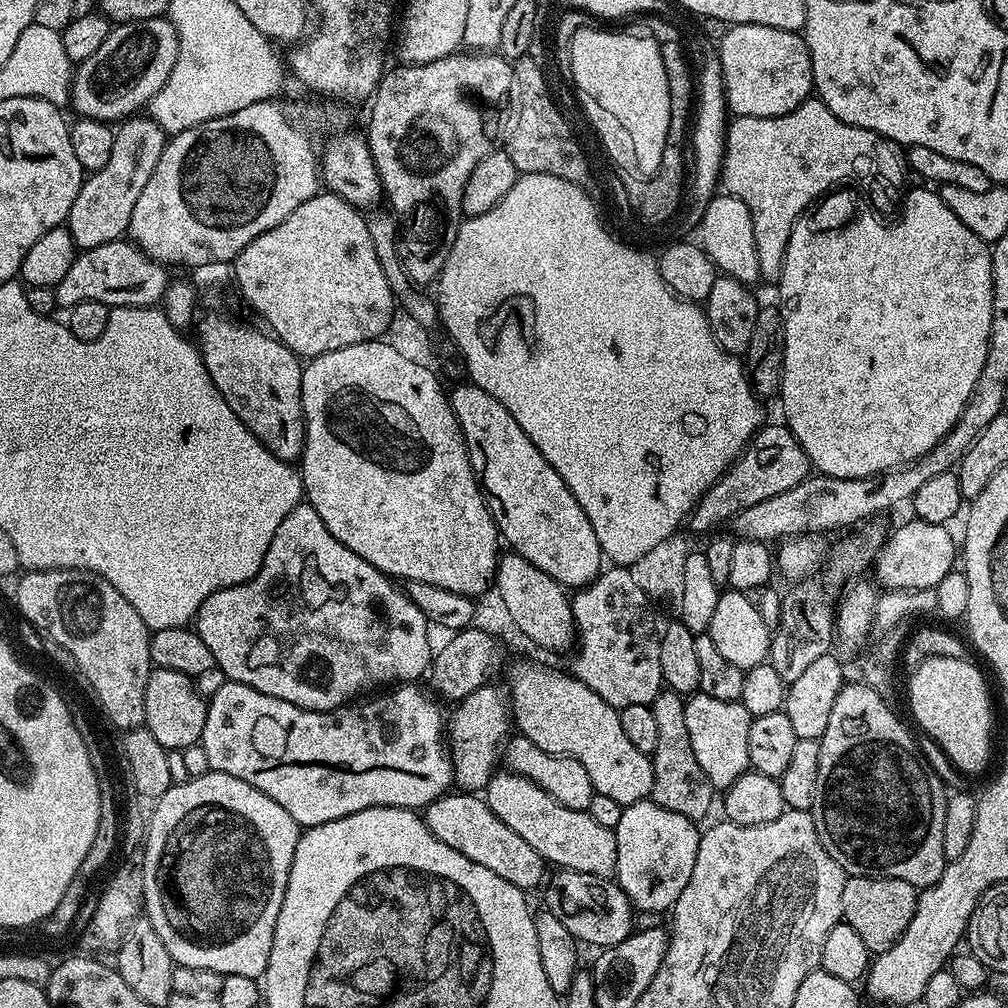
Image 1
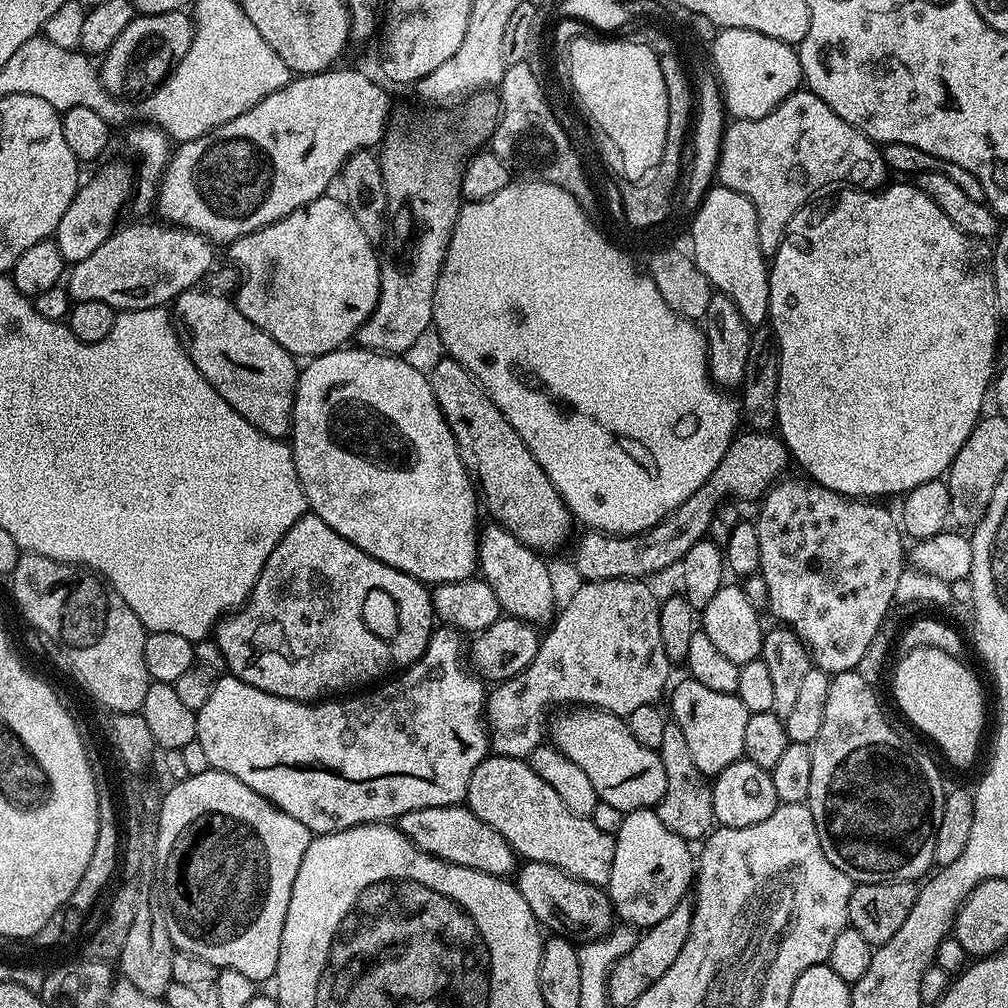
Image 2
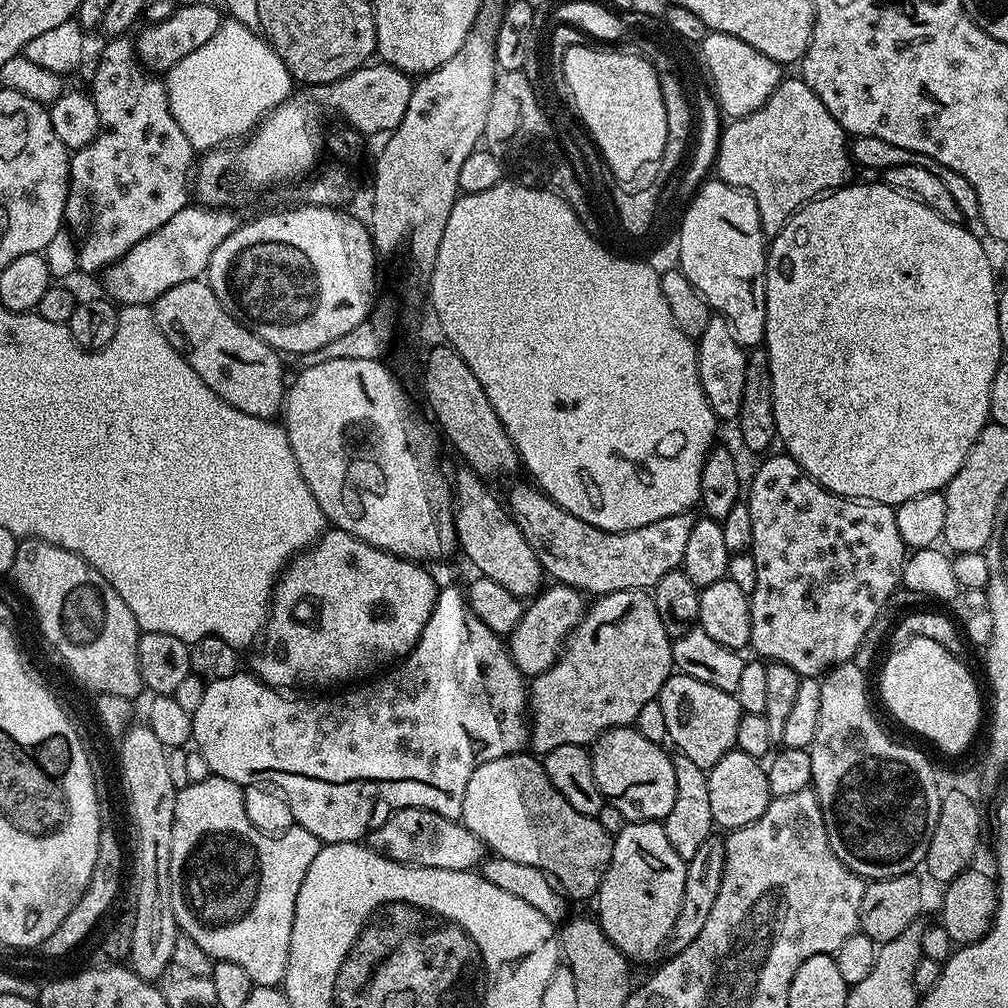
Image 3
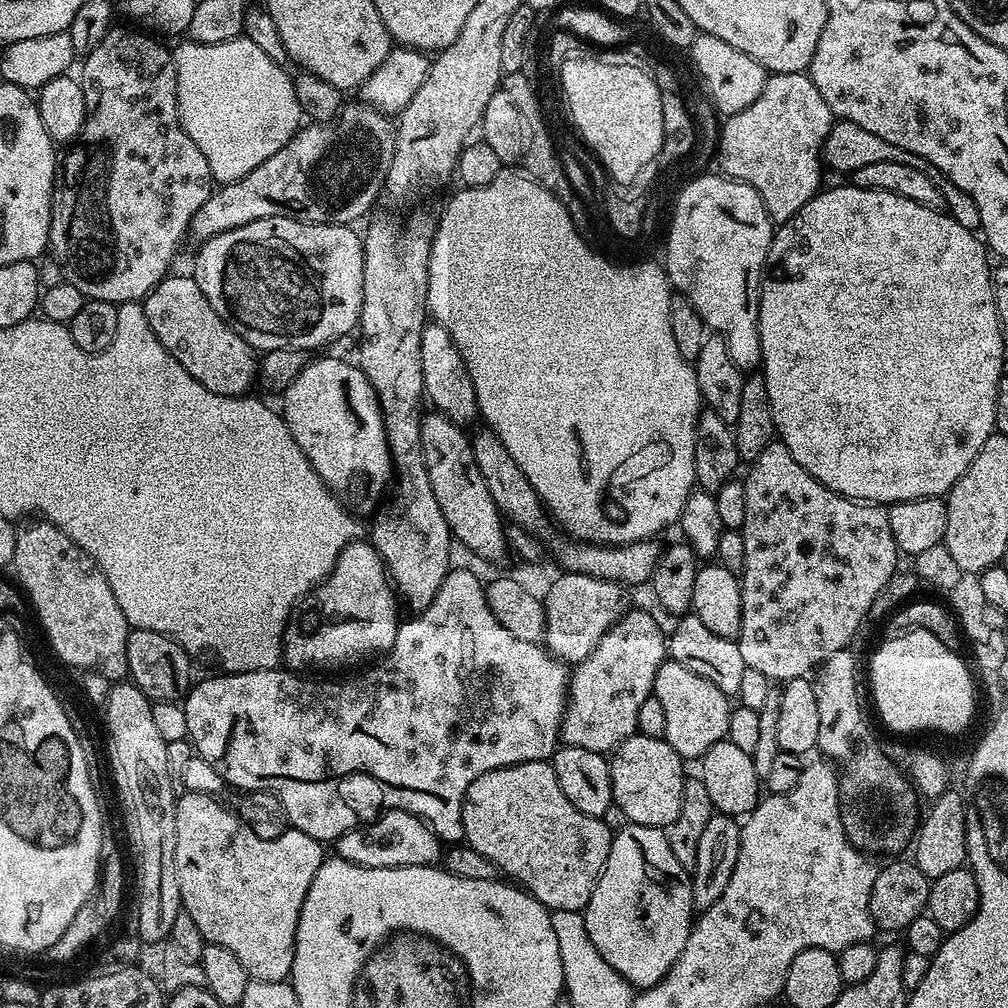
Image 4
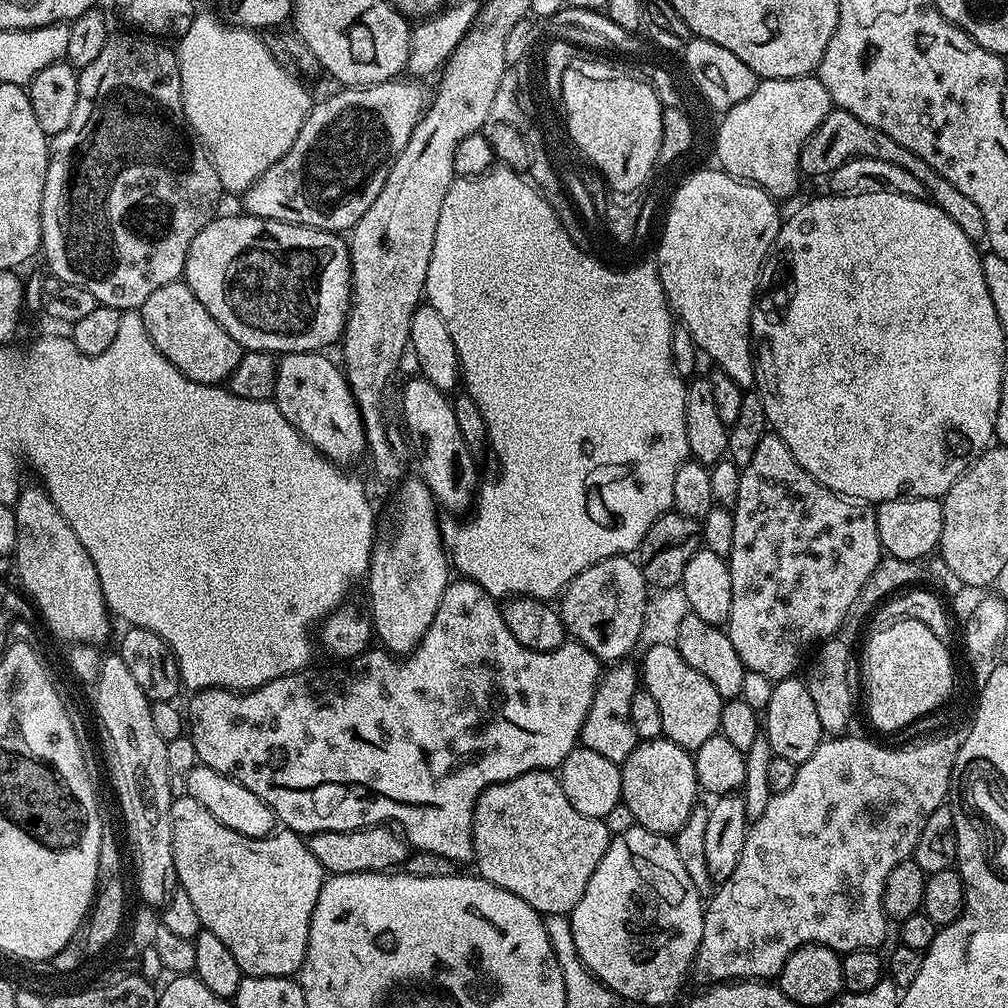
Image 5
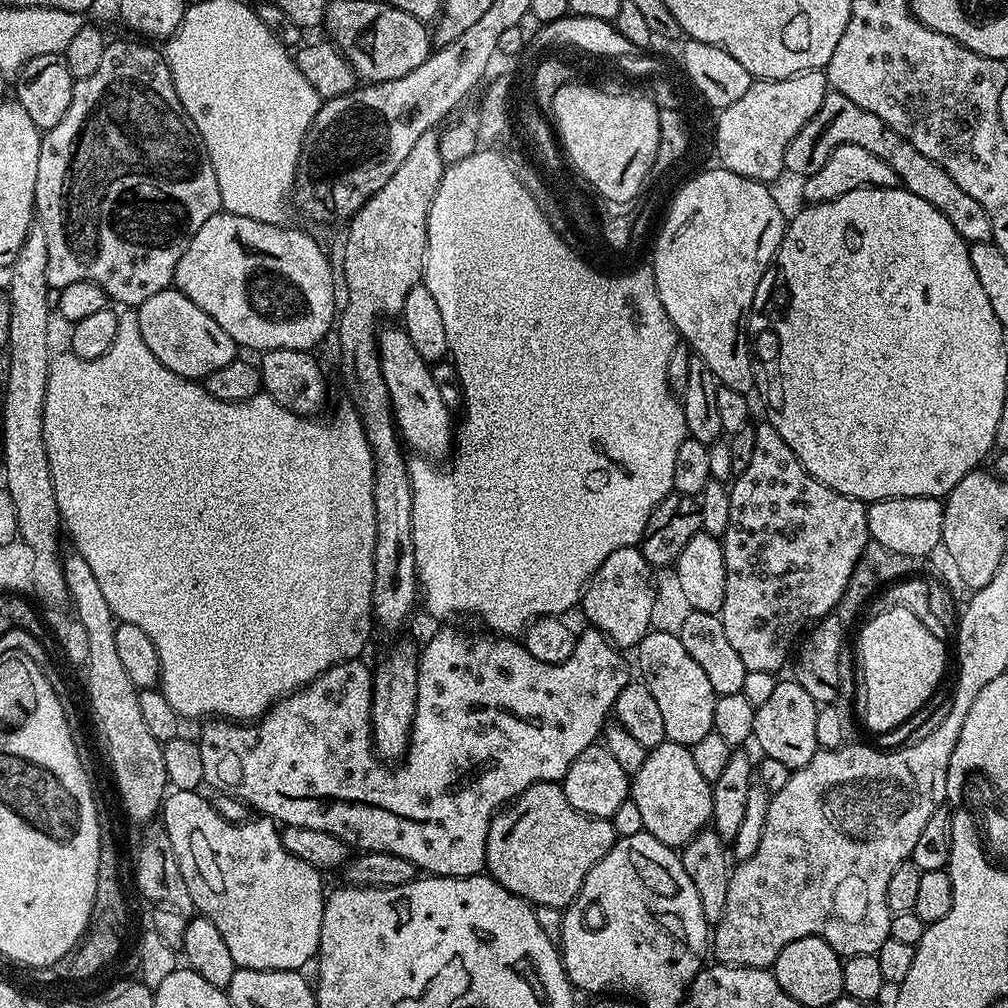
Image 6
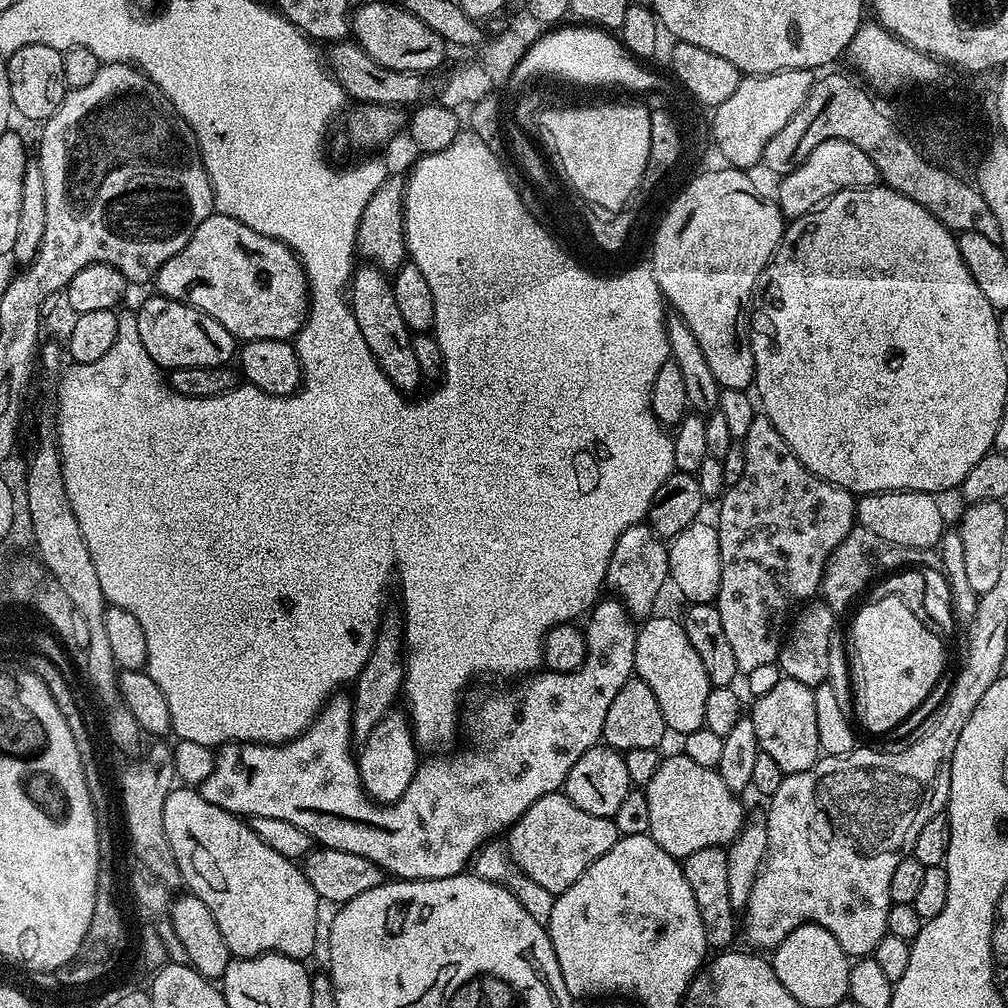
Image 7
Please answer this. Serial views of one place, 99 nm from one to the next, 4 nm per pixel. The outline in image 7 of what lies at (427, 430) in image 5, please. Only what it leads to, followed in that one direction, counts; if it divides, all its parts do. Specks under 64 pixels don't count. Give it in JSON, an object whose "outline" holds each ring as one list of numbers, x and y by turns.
{"outline":[[364,262,353,271,346,289,346,299,354,314,354,322,358,322,358,330,362,330,362,338,366,338,366,346,370,346,370,354,378,362,378,366,390,378,394,387,405,393,412,394,422,383,418,370,418,361,414,359,412,336,402,322,402,313,394,302,394,290,391,279,380,268]]}

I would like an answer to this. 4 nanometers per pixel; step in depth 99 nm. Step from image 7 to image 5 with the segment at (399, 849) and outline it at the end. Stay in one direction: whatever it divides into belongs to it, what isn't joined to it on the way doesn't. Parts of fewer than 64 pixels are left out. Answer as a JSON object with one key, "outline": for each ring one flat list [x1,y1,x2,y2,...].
{"outline":[[463,578,453,579,446,586,438,614,434,614,434,622,430,622,430,630,426,630,413,652,397,658,383,647,374,648,351,657,347,662,337,663,340,664,337,668,309,666,302,672,279,676,260,688,249,688,246,692,234,692,230,688,199,689,193,695,196,697,188,704,188,712,186,708,186,724,194,742,197,761,238,781,247,790,252,790,272,808,277,821,285,829,297,834,326,830,349,832,391,822,417,852,442,854,442,858,457,862,471,861,472,819,476,799,498,782,518,778,527,772,559,769,560,763,578,747,580,731,594,702,596,686,602,675,602,661,587,646,571,638,565,639,564,645,553,652,536,652,533,648,522,646,522,642,510,634,497,597,490,595,473,580]]}

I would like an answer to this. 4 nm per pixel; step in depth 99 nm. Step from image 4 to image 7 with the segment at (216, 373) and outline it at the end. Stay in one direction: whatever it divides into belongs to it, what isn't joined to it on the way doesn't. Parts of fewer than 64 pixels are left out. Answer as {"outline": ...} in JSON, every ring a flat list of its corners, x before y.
{"outline":[[152,294,135,309,138,318,138,338,146,346,146,354,154,358,161,369,171,370,182,366,206,366,222,368,233,363,238,352,236,337,229,334,210,314,189,304,171,300,159,294]]}

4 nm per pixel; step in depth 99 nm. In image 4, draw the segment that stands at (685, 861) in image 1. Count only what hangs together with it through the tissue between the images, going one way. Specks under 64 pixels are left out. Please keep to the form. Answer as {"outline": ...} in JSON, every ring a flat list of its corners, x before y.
{"outline":[[629,822,613,835,606,866,583,914,594,950,633,989,654,986,667,974,690,938,694,909,689,869,674,858,668,837,661,829]]}

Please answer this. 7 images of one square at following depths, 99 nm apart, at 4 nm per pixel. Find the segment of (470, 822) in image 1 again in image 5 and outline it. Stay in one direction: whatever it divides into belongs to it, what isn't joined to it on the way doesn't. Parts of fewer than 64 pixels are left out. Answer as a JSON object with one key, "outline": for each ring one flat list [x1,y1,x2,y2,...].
{"outline":[[374,824,371,828,359,828,349,832,326,830,313,832,306,840,310,854,318,858,325,873,341,876,359,872,387,872,403,865,410,855,410,845,395,827,388,824]]}

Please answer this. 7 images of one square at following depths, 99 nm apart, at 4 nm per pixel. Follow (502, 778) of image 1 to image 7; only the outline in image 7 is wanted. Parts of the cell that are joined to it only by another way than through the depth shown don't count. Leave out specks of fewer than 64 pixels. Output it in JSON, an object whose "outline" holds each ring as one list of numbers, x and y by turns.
{"outline":[[563,791,538,798,538,802,534,802,534,806,530,806,530,810,526,810,526,814,519,816,515,824,507,829,507,836,508,858,515,871,554,894,574,886,584,871,621,838,613,817,595,816,586,814,586,810,578,810,578,806,574,806]]}

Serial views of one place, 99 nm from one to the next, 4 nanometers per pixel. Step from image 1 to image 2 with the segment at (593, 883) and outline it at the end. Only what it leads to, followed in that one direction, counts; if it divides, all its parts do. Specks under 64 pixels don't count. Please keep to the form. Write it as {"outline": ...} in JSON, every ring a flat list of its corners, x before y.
{"outline":[[533,860,521,863,514,873,514,883,536,921,547,931,549,928,549,933,567,938,580,936,581,941,597,940,614,927,614,909,607,891,601,885,587,884,558,870,558,866]]}

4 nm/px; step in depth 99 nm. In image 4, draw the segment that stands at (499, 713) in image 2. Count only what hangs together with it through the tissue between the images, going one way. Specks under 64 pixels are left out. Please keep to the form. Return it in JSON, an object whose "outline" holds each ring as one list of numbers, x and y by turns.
{"outline":[[635,608,624,613,616,624,610,626,596,649,571,669,568,702,560,723,560,739,564,744,611,754,622,741,637,735,638,709,648,696,653,695,654,678,666,659,666,632,660,629,659,622,650,613]]}

